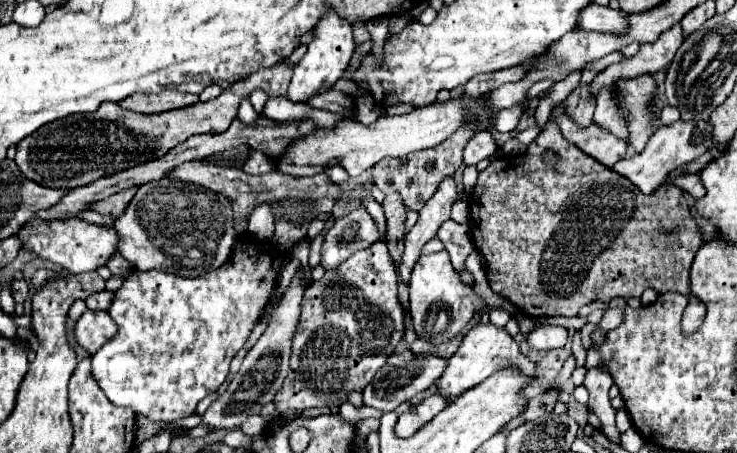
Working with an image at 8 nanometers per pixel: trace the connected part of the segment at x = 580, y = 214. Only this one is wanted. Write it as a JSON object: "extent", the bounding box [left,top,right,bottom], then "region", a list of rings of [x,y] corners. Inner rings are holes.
{"extent":[469,124,705,336],"region":[[[545,124],[541,134],[529,144],[529,148],[519,154],[519,156],[499,156],[497,160],[493,160],[483,172],[479,172],[479,180],[477,180],[477,186],[473,188],[471,192],[471,198],[469,198],[469,214],[471,214],[471,238],[473,238],[473,244],[477,248],[477,252],[485,258],[485,270],[487,270],[487,280],[489,280],[489,286],[495,294],[503,296],[505,300],[509,300],[513,306],[517,306],[521,312],[525,312],[527,316],[531,318],[547,318],[547,316],[577,316],[579,308],[593,302],[593,300],[601,300],[601,302],[609,302],[611,298],[615,296],[621,296],[621,298],[641,298],[641,294],[647,290],[647,288],[655,288],[657,292],[679,292],[679,294],[685,294],[689,296],[689,304],[687,304],[687,312],[683,314],[683,332],[689,336],[693,334],[705,320],[705,304],[697,298],[697,296],[691,296],[691,288],[689,288],[689,268],[691,268],[691,262],[699,250],[699,246],[703,244],[701,240],[701,230],[691,214],[691,200],[685,198],[683,190],[673,186],[673,184],[663,184],[659,186],[655,192],[651,194],[643,194],[631,180],[627,180],[625,176],[617,174],[615,170],[611,168],[605,168],[603,164],[597,164],[597,160],[593,160],[591,156],[585,156],[585,152],[581,152],[575,144],[569,144],[567,140],[563,140],[559,128],[555,128],[555,124]],[[545,150],[553,150],[557,156],[559,156],[559,162],[557,166],[545,166],[541,162],[541,154]],[[661,230],[671,230],[673,234],[669,234],[667,238],[661,236]]]}

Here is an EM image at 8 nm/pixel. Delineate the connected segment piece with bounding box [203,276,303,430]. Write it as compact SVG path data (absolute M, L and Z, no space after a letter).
M295 276L291 286L287 288L287 292L283 294L281 304L273 312L273 318L271 318L267 330L257 340L257 344L247 352L247 356L241 364L241 370L237 372L237 376L229 384L227 392L221 398L217 398L213 402L213 406L205 412L205 416L203 416L205 426L211 426L213 430L237 430L237 428L241 428L241 424L245 420L259 414L265 404L273 402L273 398L281 390L285 376L287 376L287 370L289 370L291 336L293 336L295 326L297 326L301 298L303 298L303 288L299 284L299 278Z

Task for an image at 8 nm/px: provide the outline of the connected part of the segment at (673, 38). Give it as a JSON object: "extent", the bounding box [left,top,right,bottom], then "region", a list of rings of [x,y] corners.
{"extent":[591,24,683,94],"region":[[[675,24],[673,28],[669,28],[667,32],[663,32],[659,36],[657,42],[653,44],[643,44],[641,50],[637,52],[637,56],[627,58],[621,64],[613,64],[609,68],[605,68],[593,82],[591,82],[591,90],[593,94],[597,94],[603,86],[615,86],[617,80],[621,78],[633,78],[639,74],[653,74],[657,70],[663,70],[671,64],[675,52],[679,50],[679,46],[683,44],[683,32],[681,26]]]}

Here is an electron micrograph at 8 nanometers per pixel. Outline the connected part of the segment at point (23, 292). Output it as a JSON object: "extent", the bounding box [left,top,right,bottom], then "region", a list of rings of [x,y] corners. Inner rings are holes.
{"extent":[11,280,29,302],"region":[[[15,280],[11,288],[13,288],[15,302],[25,302],[27,300],[27,296],[29,296],[29,284],[25,280]]]}

